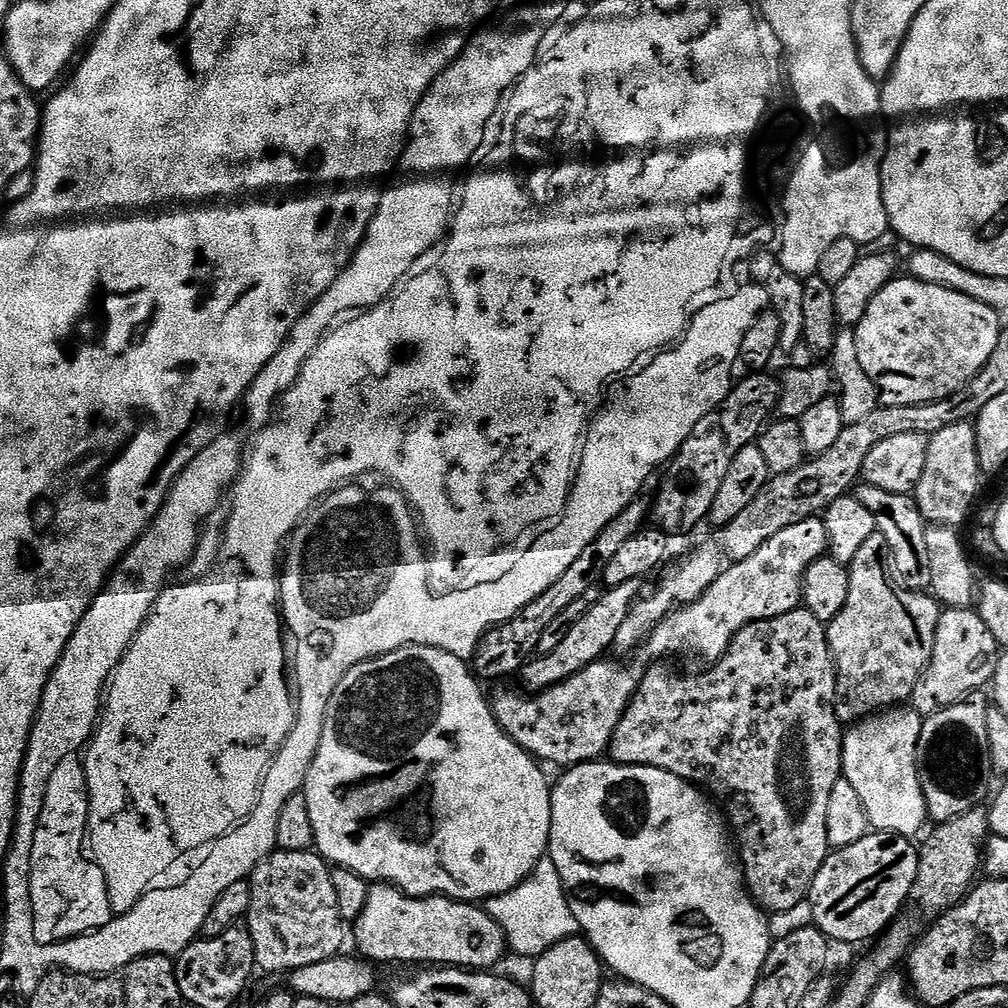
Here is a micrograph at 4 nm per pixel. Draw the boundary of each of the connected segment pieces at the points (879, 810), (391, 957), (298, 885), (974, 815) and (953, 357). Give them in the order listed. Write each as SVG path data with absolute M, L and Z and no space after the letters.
M897 706L878 712L875 716L866 716L843 733L840 749L842 776L860 801L864 819L875 831L895 832L897 836L912 838L928 820L926 802L920 790L920 774L916 770L916 747L923 725L924 717L915 708Z
M379 882L373 883L369 887L366 906L362 906L362 914L354 921L354 928L356 928L356 944L360 947L361 952L359 952L359 955L368 962L381 960L384 964L420 964L416 966L451 966L465 970L492 970L495 969L495 964L503 958L504 952L506 953L504 931L490 919L483 907L477 906L472 902L449 900L446 896L408 896L405 892L400 891L400 889L393 888L391 884L381 884Z
M273 850L261 862L250 877L250 906L246 917L246 927L254 942L256 968L264 972L284 972L290 974L302 966L314 966L314 962L331 960L341 951L340 912L336 909L334 882L329 865L319 852L282 852Z
M983 807L971 808L950 822L933 827L932 837L919 849L918 878L911 899L931 918L956 907L968 895L982 868L982 853L989 839L988 814Z
M894 278L885 288L878 290L878 294L874 294L870 306L866 306L866 314L860 320L860 323L856 325L854 331L858 344L858 362L862 362L864 373L876 383L876 387L891 403L929 404L935 400L945 400L950 398L950 394L962 390L962 386L966 386L966 382L970 382L970 378L974 378L982 370L982 366L986 366L990 354L994 354L994 346L998 346L998 338L1002 331L1002 325L1000 325L1001 313L974 298L970 298L966 294L962 294L958 290L950 290L946 286L930 286L926 282L911 278L900 279Z

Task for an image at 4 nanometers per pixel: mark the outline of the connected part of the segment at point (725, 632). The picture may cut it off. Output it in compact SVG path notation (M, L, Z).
M811 516L802 522L794 522L794 526L786 526L786 530L774 534L774 538L770 538L770 542L764 543L754 554L750 554L750 558L729 563L721 571L714 586L710 586L702 594L702 598L690 602L684 608L675 608L670 615L662 618L656 629L645 636L644 643L635 655L628 658L633 660L628 660L625 664L615 664L612 658L595 660L590 666L543 692L521 694L522 696L516 692L500 692L496 697L491 697L490 707L496 724L522 751L545 765L575 766L599 761L607 753L622 714L628 709L632 695L638 690L644 673L653 662L668 658L664 656L697 656L700 660L708 660L704 662L720 660L738 630L750 626L750 622L778 618L801 607L806 570L814 562L825 559L827 551L826 526L820 516Z

